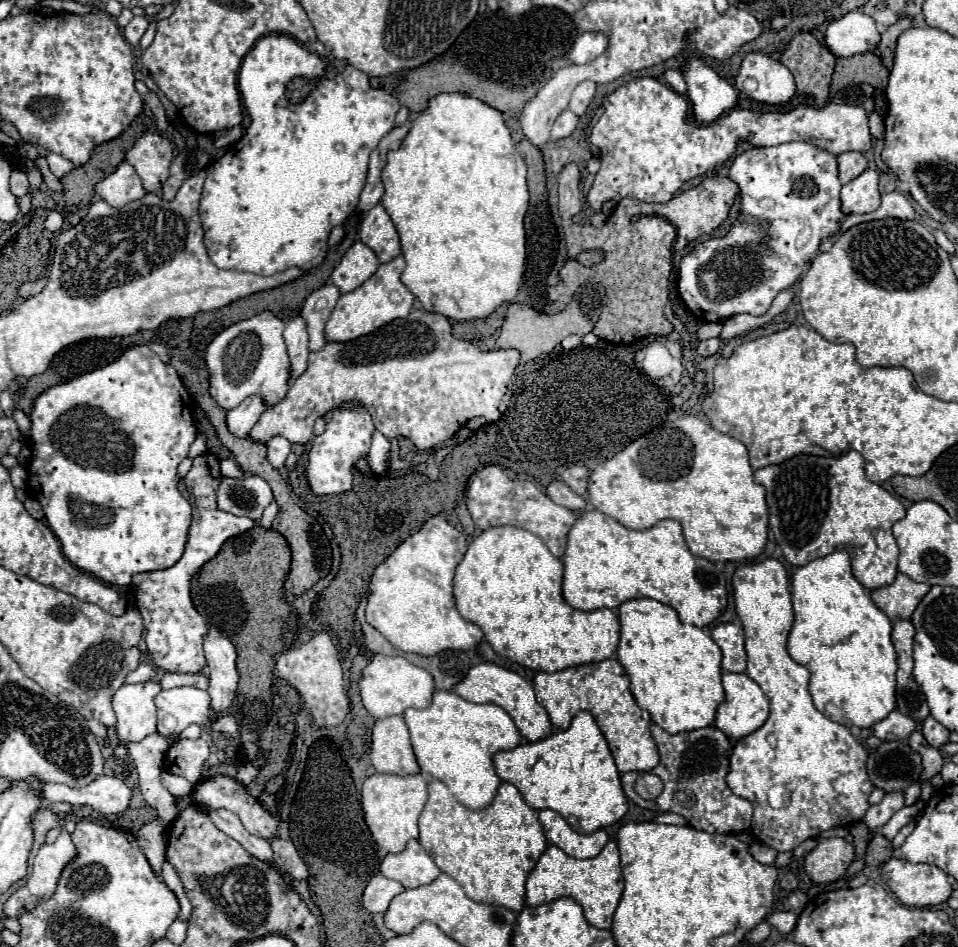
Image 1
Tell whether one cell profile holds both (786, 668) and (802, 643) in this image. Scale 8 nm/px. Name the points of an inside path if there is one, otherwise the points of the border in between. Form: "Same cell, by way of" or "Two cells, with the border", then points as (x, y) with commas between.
Two cells, with the border (790, 577), (795, 619), (792, 630), (788, 635), (788, 653), (796, 663), (803, 665), (810, 672), (808, 689), (816, 709), (831, 720), (843, 725)

